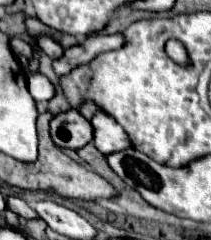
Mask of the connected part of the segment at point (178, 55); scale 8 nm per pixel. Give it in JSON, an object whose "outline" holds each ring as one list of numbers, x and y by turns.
{"outline":[[176,39,168,40,165,50,167,55,176,63,180,65,187,65,189,63,187,51,180,41]]}

